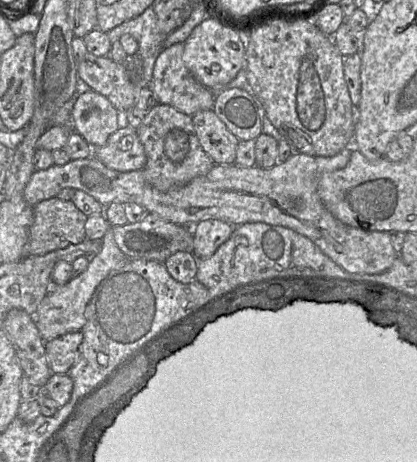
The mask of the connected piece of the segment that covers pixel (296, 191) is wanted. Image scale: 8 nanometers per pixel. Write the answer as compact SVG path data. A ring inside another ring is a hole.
M350 147L331 157L295 152L286 161L271 168L257 165L242 167L236 163L215 164L207 174L165 192L152 187L145 180L143 170L121 172L108 168L95 157L88 157L35 171L24 189L24 198L29 205L35 206L56 197L64 188L74 188L89 194L103 207L113 202L133 202L148 213L192 228L207 219L218 219L233 226L250 222L281 225L308 237L346 271L378 274L389 269L399 255L392 246L390 233L366 231L342 223L326 208L318 194L321 176L343 169L351 153Z

